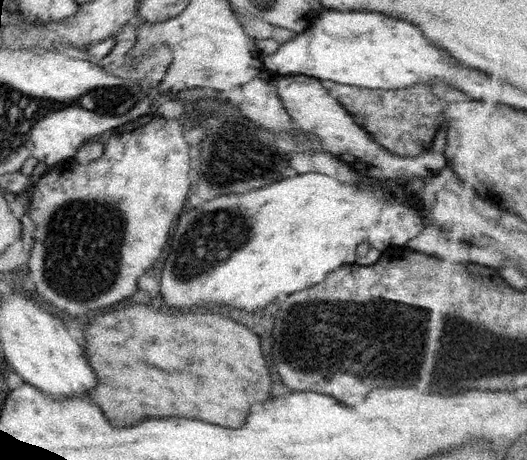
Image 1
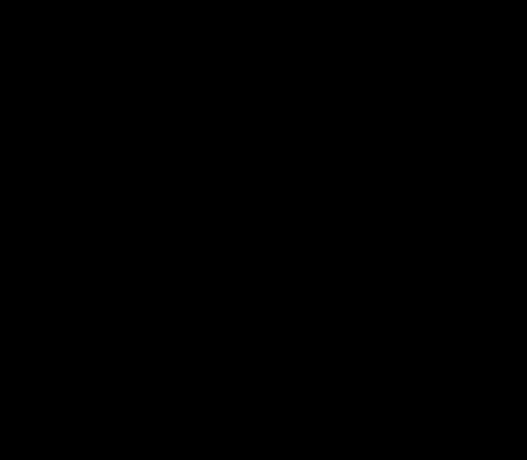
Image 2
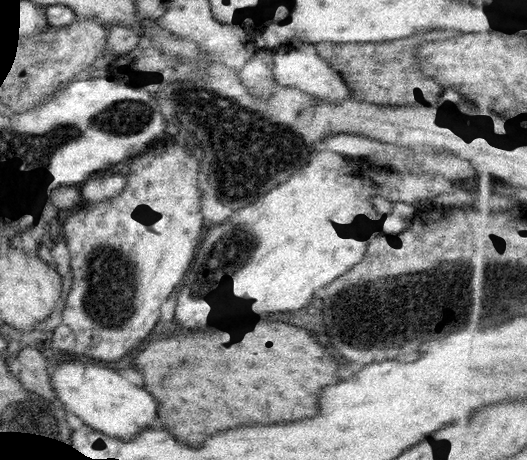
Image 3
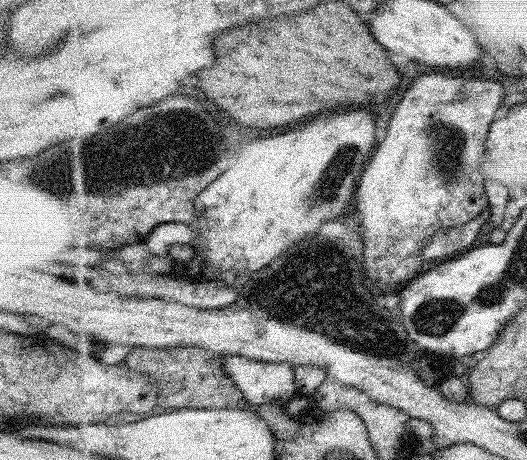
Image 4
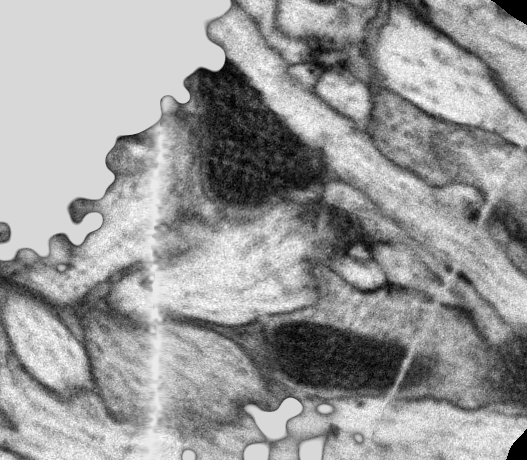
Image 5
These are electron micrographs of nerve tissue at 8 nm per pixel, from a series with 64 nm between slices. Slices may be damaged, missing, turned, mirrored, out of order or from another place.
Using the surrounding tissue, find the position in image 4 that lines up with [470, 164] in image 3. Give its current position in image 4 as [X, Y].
[95, 292]

